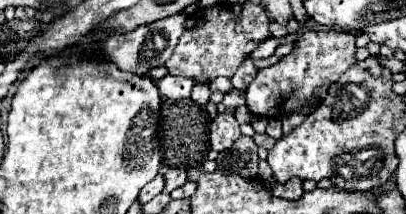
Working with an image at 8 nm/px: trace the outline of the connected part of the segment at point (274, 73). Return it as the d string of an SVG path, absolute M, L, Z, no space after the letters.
M307 30L295 50L275 66L259 70L257 78L247 88L247 106L255 116L277 116L299 112L305 102L325 98L327 88L355 64L355 36L337 30Z

